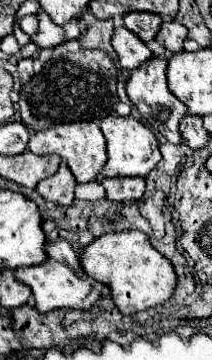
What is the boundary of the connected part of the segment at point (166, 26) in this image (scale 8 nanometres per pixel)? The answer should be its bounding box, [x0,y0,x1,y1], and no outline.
[157,21,187,53]

